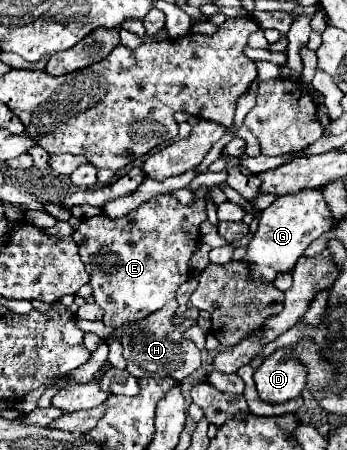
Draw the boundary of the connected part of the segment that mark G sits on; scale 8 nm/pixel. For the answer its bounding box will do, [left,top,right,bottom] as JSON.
[244,188,328,282]

